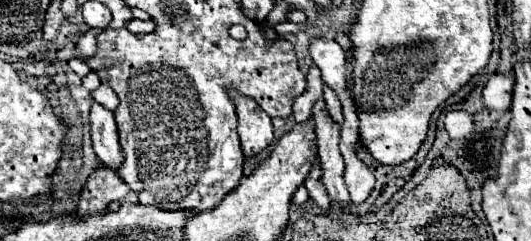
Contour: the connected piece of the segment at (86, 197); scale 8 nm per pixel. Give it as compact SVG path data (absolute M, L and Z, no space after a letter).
M101 167L91 175L91 179L85 185L77 215L81 219L87 219L93 213L105 213L111 201L125 199L129 191L131 189L125 185L125 181L115 171Z

